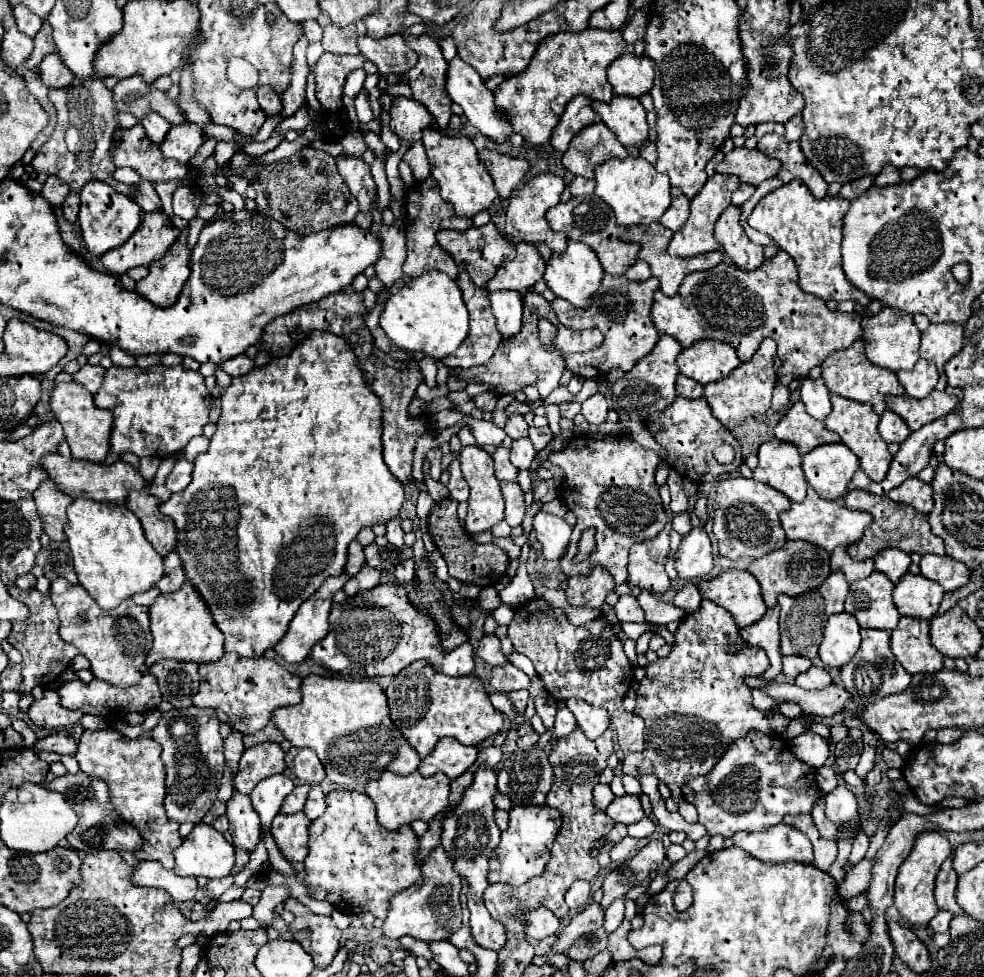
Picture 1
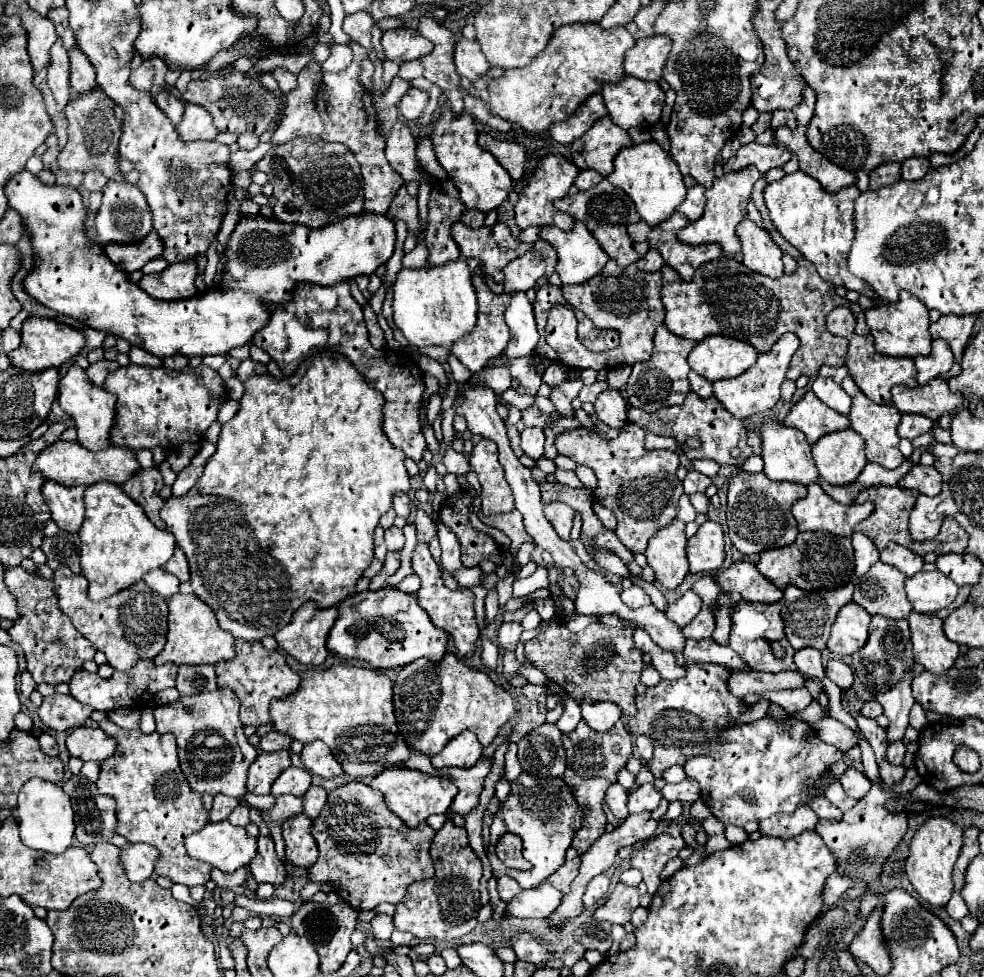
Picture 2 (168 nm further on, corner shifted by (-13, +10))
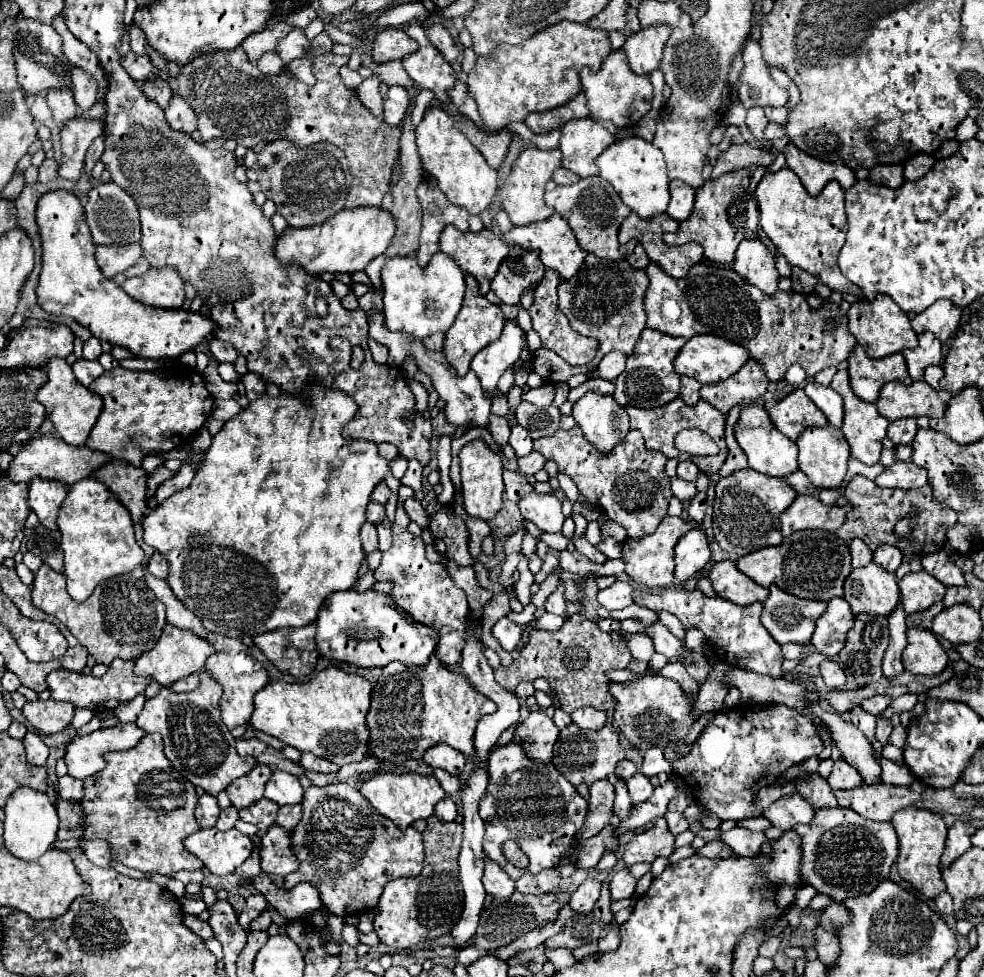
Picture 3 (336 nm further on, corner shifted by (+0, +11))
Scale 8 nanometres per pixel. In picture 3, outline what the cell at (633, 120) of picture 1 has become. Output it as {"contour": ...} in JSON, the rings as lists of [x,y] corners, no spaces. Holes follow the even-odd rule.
{"contour":[[[611,50],[611,54],[605,58],[597,72],[593,72],[591,68],[583,68],[579,72],[579,78],[583,94],[587,98],[587,108],[593,118],[611,120],[615,126],[625,128],[639,122],[651,110],[653,84],[649,76],[633,74],[633,70],[627,66],[627,56],[623,54],[623,50]]]}

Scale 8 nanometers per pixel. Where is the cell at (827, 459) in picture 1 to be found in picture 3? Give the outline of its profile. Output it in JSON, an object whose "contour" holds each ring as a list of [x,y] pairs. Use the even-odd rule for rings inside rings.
{"contour":[[[831,424],[825,428],[807,428],[795,440],[799,446],[799,470],[807,474],[807,478],[817,488],[839,488],[845,474],[847,474],[847,458],[849,458],[849,444],[843,432]]]}

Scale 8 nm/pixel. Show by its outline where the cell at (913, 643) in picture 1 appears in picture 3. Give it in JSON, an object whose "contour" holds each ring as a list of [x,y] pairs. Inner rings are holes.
{"contour":[[[911,628],[907,630],[907,648],[903,652],[903,668],[911,674],[923,674],[923,676],[935,676],[941,674],[947,664],[947,652],[937,642],[937,638],[931,634],[931,630]]]}

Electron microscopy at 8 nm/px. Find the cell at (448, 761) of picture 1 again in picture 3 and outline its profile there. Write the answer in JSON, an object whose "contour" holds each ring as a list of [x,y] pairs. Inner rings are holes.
{"contour":[[[435,744],[435,746],[431,746],[423,754],[423,760],[429,766],[443,768],[443,770],[447,770],[453,776],[459,776],[463,772],[463,768],[465,768],[465,756],[459,750],[447,746],[447,744]]]}

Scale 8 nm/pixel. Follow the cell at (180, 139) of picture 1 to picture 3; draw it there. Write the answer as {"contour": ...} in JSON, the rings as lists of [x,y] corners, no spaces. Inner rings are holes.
{"contour":[[[173,96],[171,98],[171,102],[169,102],[167,110],[165,110],[165,118],[167,118],[167,122],[169,122],[169,126],[173,130],[181,130],[181,132],[187,132],[187,134],[191,134],[193,130],[197,130],[195,112],[179,96]]]}

